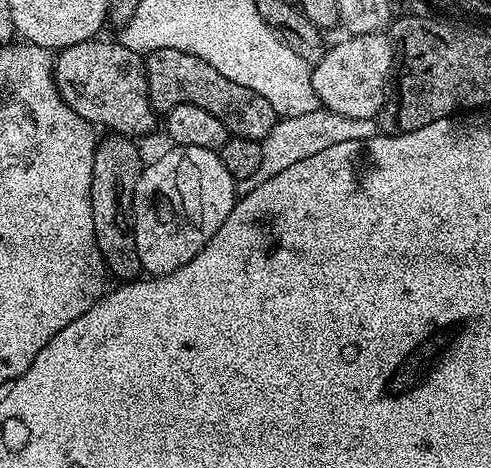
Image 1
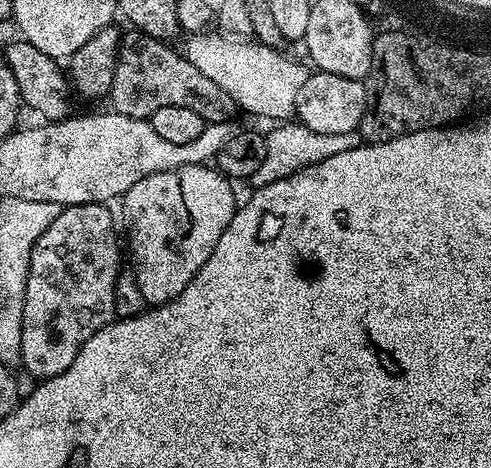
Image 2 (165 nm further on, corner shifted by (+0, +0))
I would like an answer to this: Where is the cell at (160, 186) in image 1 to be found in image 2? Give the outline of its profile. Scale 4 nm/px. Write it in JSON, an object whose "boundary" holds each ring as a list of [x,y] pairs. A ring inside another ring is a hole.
{"boundary":[[[194,164],[182,166],[180,169],[154,173],[149,177],[143,178],[140,182],[135,182],[134,186],[131,186],[128,192],[123,195],[124,212],[128,215],[128,240],[126,236],[126,244],[127,247],[128,244],[132,247],[132,264],[130,264],[130,268],[131,271],[135,272],[138,287],[142,289],[142,298],[146,298],[149,306],[168,304],[174,298],[178,298],[178,294],[182,294],[182,290],[186,290],[186,286],[190,286],[194,274],[198,274],[198,270],[202,270],[202,266],[206,266],[214,246],[218,246],[218,238],[222,238],[222,230],[226,230],[226,226],[230,226],[230,218],[234,218],[238,207],[236,192],[232,188],[235,188],[233,181],[229,180],[223,172],[208,164]]]}

